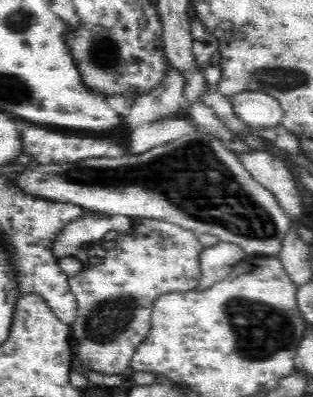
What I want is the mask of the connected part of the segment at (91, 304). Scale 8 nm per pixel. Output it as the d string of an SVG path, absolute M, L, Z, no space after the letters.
M139 216L129 219L129 229L129 232L117 235L116 243L113 243L113 251L133 253L133 255L104 255L101 263L82 269L68 281L78 305L76 319L71 323L74 351L77 352L81 363L95 373L129 372L130 359L146 332L149 331L152 309L156 300L170 294L188 294L196 289L201 279L201 255L204 254L206 247L199 241L194 231L178 227L165 220Z

